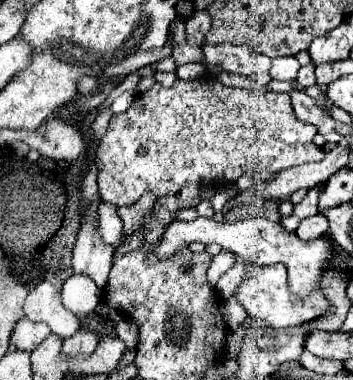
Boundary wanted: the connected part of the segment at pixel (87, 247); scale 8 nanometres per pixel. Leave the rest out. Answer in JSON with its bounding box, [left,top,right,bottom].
[73,222,113,288]

